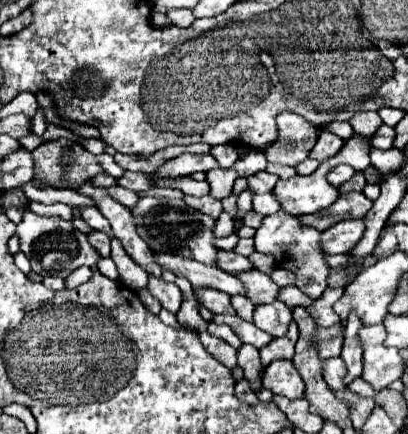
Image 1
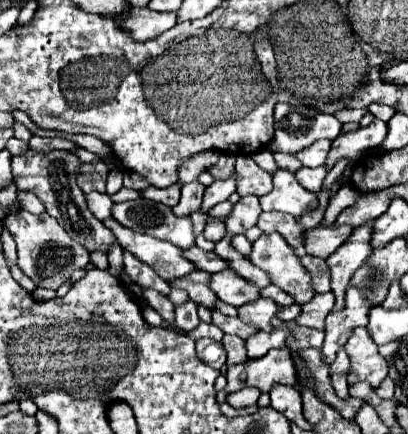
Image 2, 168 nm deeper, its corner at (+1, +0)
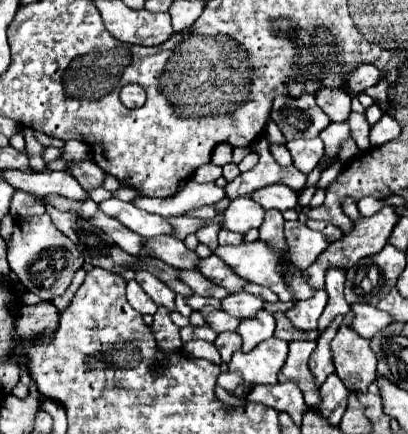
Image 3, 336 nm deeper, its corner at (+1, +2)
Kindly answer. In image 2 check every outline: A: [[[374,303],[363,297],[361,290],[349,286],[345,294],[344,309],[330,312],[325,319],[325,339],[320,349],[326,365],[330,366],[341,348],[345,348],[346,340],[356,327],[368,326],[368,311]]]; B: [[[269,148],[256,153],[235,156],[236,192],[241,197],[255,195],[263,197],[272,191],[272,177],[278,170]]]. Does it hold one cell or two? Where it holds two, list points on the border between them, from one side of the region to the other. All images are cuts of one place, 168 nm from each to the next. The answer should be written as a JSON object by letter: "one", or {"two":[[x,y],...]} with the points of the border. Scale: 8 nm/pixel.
{"A":"one","B":{"two":[[251,156],[260,167],[271,174]]}}

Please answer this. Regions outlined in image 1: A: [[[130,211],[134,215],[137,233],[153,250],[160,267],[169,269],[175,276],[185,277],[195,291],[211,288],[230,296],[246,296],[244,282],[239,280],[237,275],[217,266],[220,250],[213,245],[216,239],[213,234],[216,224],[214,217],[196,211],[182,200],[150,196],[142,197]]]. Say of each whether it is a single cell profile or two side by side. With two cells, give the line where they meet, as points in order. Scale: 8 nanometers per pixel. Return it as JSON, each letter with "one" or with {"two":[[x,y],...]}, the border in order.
{"A":{"two":[[155,255],[158,252],[175,253],[216,266]]}}

